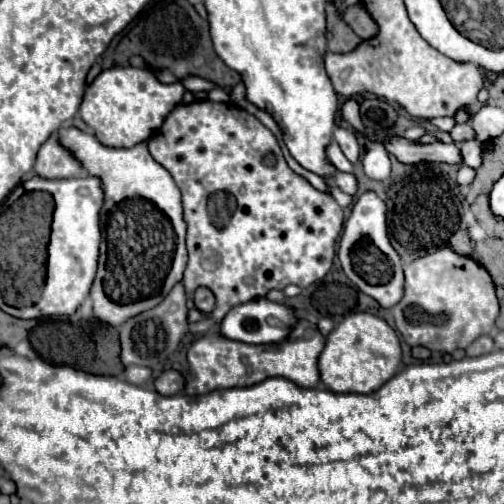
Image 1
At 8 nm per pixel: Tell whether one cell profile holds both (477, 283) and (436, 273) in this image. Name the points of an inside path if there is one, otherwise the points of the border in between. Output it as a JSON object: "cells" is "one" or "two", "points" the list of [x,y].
{"cells":"one","points":[[457,276]]}

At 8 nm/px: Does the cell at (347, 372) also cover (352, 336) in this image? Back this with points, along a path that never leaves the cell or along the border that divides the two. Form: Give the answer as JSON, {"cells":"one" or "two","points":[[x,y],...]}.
{"cells":"one","points":[[350,358],[348,349]]}

